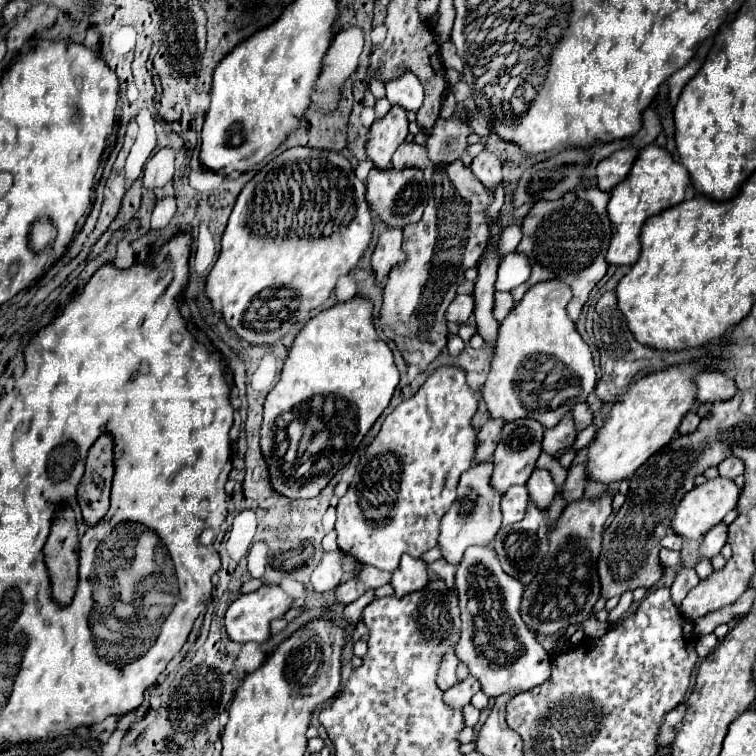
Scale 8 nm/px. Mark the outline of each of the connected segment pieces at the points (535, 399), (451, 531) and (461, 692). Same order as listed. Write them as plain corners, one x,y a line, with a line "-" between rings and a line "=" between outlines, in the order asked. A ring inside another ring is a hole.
549,280
533,286
501,322
491,370
481,388
491,418
505,422
533,418
551,428
557,424
563,408
585,402
595,390
597,372
593,356
567,316
569,300
571,288
559,280
=
483,462
469,468
459,480
455,504
449,508
449,512
441,520
441,534
437,538
437,546
441,550
441,556
453,566
461,564
465,550
469,546
491,546
495,534
501,528
501,510
499,510
501,496
489,484
491,472
493,472
491,462
489,464
=
471,676
465,680
465,682
461,682
461,684
455,684
453,688
449,688
443,696
445,696
445,706
449,706
449,708
455,708
455,710
463,710
469,702
471,702
471,698
473,698
473,694
475,692
479,692
481,688
479,688
479,682
477,680
471,680

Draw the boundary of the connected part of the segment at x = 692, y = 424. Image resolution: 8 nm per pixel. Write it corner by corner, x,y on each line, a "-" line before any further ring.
687,412
685,416
683,416
683,420
681,420
681,424
679,424
679,434
689,434
689,432
693,432
697,426
699,426
699,416
695,414
695,412

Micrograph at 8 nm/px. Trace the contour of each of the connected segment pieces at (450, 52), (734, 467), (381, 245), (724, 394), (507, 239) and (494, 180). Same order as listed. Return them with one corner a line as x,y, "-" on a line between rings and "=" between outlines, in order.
445,42
441,46
441,62
445,68
455,68
459,74
463,74
463,62
455,54
455,46
451,42
=
729,456
727,460
723,460
717,468
719,468
719,474
725,478
737,478
743,474
743,462
735,456
=
387,228
379,236
377,248
371,256
371,268
375,272
377,282
383,282
383,278
389,274
389,270
403,260
405,260
405,254
401,250
401,230
=
713,370
699,372
695,376
695,386
697,386
697,402
715,402
715,400
735,396
737,392
733,380
=
511,224
509,228
503,228
503,232
499,236
499,258
503,258
509,252
513,252
517,248
519,240
521,240
519,224
=
483,150
483,152
473,160
471,170
473,170
473,174
483,182
483,186
489,188
489,190
493,190
493,192
495,192
497,186
503,182
503,178
501,178
501,164
499,164
499,160
495,158
495,154
491,154
491,152
487,152
487,150

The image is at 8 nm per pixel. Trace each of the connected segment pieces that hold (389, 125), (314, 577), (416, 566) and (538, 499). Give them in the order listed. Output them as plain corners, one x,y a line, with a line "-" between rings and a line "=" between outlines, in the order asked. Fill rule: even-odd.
393,106
385,118
375,120
369,130
367,140
367,160
373,162
375,168
385,170
391,166
391,156
407,138
407,112
399,106
=
333,552
323,556
321,564
311,574
311,584
315,592
329,592
341,584
341,576
343,576
341,558
343,552
=
403,556
399,568
393,572
391,586
393,596
403,598
411,592
423,590
427,584
427,564
423,560
411,560
409,556
=
535,468
535,472
531,474
531,480
527,482
527,488
531,492
531,500
533,504
545,512
549,510
555,494
557,494
557,486
551,478
551,474
547,470
541,470
541,468

